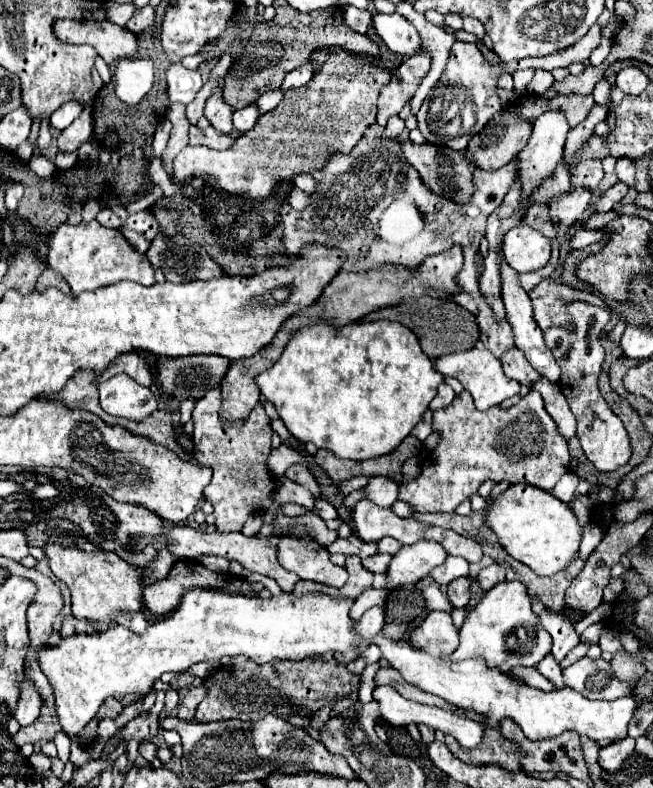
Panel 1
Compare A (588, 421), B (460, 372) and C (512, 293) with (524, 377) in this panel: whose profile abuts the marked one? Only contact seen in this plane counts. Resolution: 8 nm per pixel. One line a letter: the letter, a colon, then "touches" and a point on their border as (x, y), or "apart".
A: apart
B: touches (506, 373)
C: touches (527, 359)

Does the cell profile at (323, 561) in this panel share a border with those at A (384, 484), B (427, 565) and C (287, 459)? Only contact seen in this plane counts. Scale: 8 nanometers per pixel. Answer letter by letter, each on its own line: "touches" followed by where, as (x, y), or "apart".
A: apart
B: apart
C: apart

